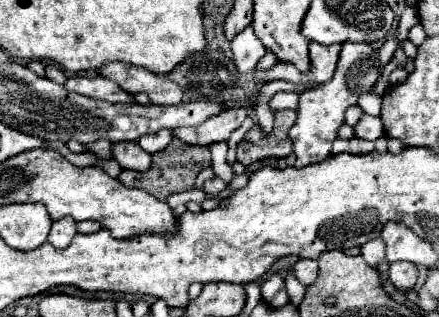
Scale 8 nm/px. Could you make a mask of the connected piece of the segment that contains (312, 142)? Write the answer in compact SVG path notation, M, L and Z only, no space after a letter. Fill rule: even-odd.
M344 42L342 44L338 68L332 80L300 94L298 120L290 128L290 140L294 144L294 154L296 154L296 164L294 164L296 168L322 162L330 156L332 142L338 136L338 128L344 124L346 110L358 104L360 94L370 92L378 76L380 76L380 58L378 58L378 50L370 42Z

